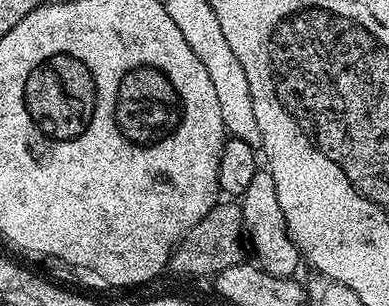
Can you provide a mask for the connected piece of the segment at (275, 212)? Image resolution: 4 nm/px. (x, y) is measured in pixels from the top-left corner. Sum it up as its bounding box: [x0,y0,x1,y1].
[240,168,300,278]

